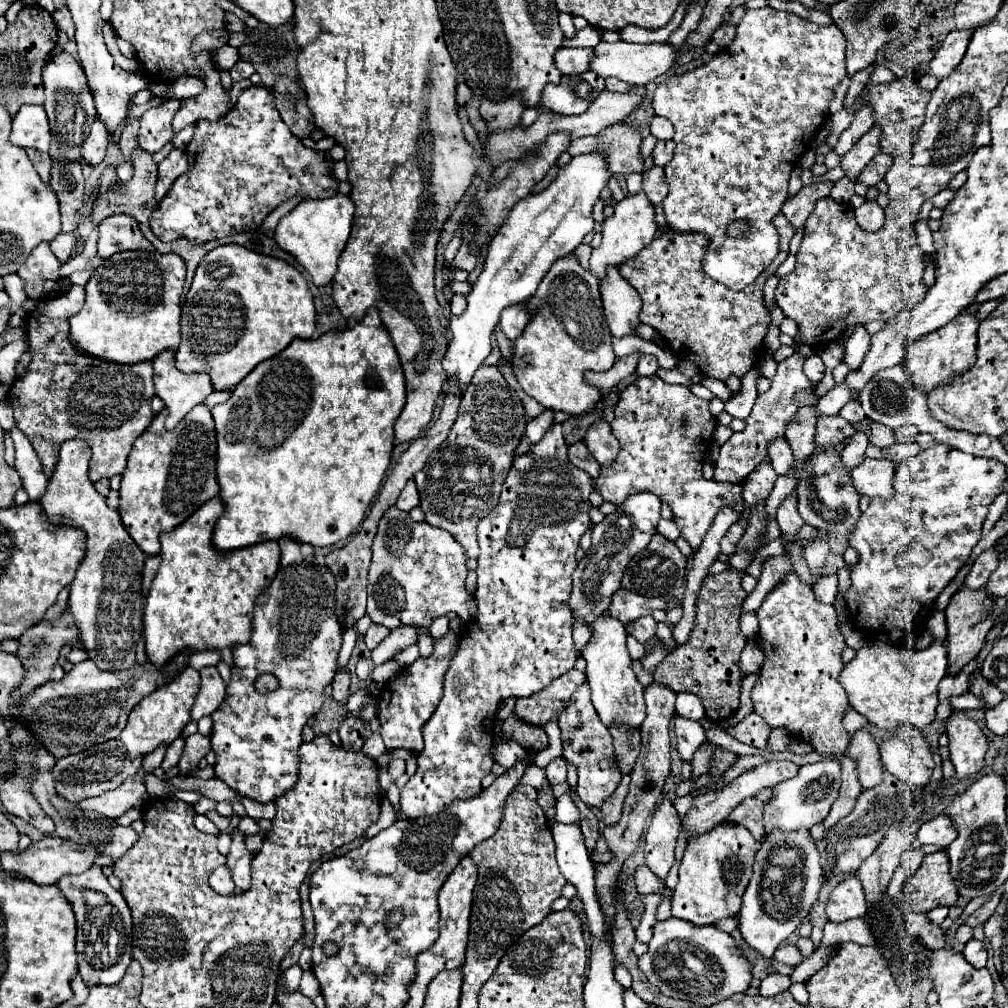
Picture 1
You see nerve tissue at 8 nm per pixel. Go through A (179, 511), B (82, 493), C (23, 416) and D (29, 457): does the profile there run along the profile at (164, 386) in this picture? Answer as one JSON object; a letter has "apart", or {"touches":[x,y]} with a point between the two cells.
{"A":{"touches":[165,419]},"B":"apart","C":{"touches":[152,377]},"D":"apart"}

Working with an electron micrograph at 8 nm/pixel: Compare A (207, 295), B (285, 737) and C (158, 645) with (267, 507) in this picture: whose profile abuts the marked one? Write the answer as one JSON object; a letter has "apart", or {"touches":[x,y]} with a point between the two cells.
{"A":{"touches":[270,358]},"B":{"touches":[291,538]},"C":{"touches":[236,548]}}

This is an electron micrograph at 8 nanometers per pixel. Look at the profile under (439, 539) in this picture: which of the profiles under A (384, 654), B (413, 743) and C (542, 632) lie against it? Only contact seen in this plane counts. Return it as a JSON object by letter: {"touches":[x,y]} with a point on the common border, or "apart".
{"A":{"touches":[409,625]},"B":{"touches":[431,653]},"C":{"touches":[476,610]}}

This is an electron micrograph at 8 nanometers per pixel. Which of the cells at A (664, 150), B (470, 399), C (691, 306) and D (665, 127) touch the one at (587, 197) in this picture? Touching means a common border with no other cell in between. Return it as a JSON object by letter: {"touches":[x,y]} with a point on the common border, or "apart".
{"A":"apart","B":{"touches":[471,378]},"C":"apart","D":"apart"}

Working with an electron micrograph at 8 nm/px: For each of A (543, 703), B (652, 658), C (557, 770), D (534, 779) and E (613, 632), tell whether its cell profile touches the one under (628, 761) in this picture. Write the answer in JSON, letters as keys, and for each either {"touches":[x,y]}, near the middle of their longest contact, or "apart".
{"A":"apart","B":"apart","C":"apart","D":"apart","E":{"touches":[624,725]}}

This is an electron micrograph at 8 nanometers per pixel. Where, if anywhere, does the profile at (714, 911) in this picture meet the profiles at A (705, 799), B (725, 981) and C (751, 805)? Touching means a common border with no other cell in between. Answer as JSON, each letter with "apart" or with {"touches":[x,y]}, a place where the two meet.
{"A":{"touches":[707,830]},"B":{"touches":[691,922]},"C":{"touches":[746,827]}}

